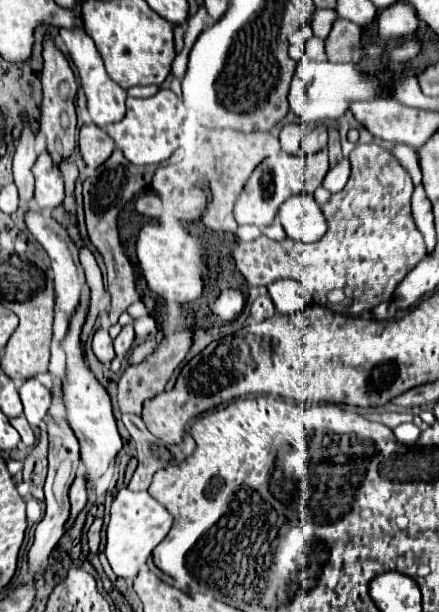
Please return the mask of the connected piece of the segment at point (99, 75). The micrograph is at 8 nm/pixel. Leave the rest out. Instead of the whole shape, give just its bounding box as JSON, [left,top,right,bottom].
[59,32,127,128]

